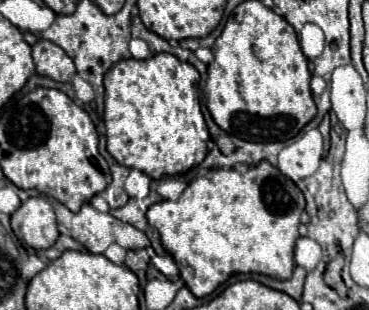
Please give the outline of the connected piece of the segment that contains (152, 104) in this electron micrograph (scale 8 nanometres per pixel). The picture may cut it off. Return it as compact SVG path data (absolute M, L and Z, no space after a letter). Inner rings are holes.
M155 53L149 59L123 59L105 73L105 127L107 151L117 163L139 169L151 179L187 173L207 155L209 130L201 112L197 85L200 74L191 63L179 61L171 53Z

